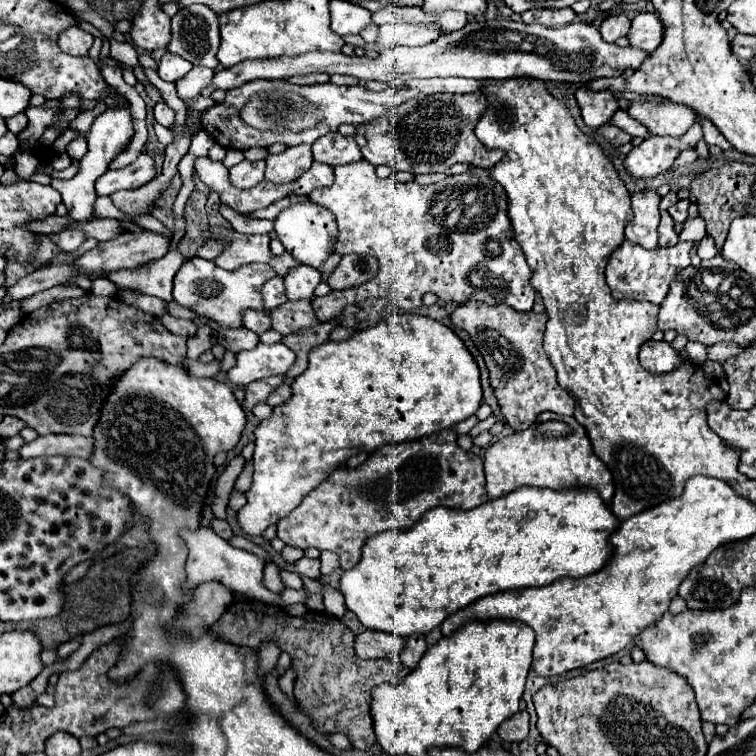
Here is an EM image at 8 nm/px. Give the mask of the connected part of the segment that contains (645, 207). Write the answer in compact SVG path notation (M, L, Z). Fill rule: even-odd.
M653 190L631 194L633 200L633 214L635 218L627 224L627 240L639 244L647 250L659 248L659 194Z

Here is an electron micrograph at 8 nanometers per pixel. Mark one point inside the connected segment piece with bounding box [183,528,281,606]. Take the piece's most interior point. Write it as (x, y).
(210, 557)

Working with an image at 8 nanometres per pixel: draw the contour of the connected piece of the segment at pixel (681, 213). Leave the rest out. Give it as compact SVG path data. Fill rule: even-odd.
M679 200L677 204L673 204L669 208L669 214L675 222L685 222L687 220L687 208L689 208L689 200Z

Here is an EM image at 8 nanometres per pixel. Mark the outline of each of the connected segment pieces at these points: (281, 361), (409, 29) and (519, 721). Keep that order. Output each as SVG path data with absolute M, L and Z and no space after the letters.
M259 342L253 350L237 354L237 364L227 372L227 380L237 386L247 386L253 380L285 374L295 364L295 354L281 342Z
M383 24L379 28L377 44L383 48L391 46L423 46L441 36L441 26L429 24Z
M517 712L509 720L505 720L497 730L501 740L507 740L507 742L525 740L527 732L529 732L529 714L527 712Z

